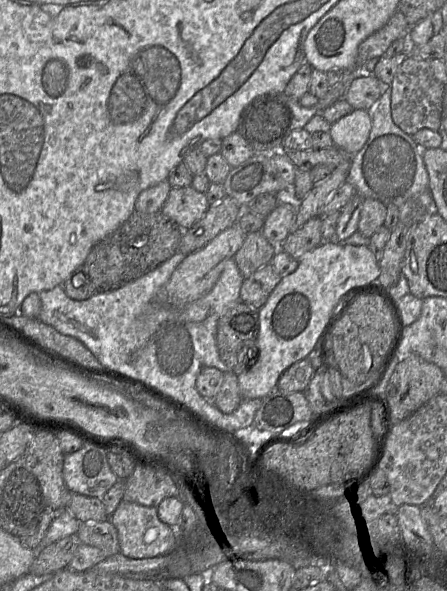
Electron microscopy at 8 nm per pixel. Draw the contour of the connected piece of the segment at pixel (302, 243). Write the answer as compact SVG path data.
M322 216L312 217L299 228L294 228L286 237L280 249L298 260L306 252L323 242L321 227Z

